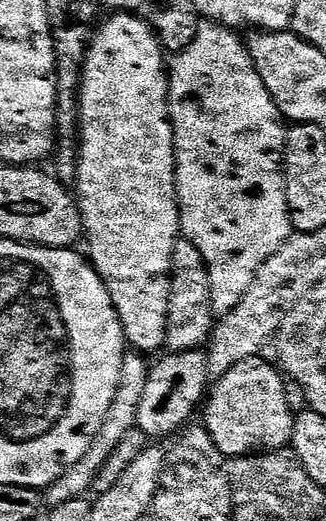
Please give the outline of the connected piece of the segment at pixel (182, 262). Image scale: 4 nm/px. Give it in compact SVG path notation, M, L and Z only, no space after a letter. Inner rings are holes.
M185 241L174 248L174 265L170 283L170 320L166 326L166 347L174 353L198 353L211 342L216 316L212 305L210 274L200 249Z

